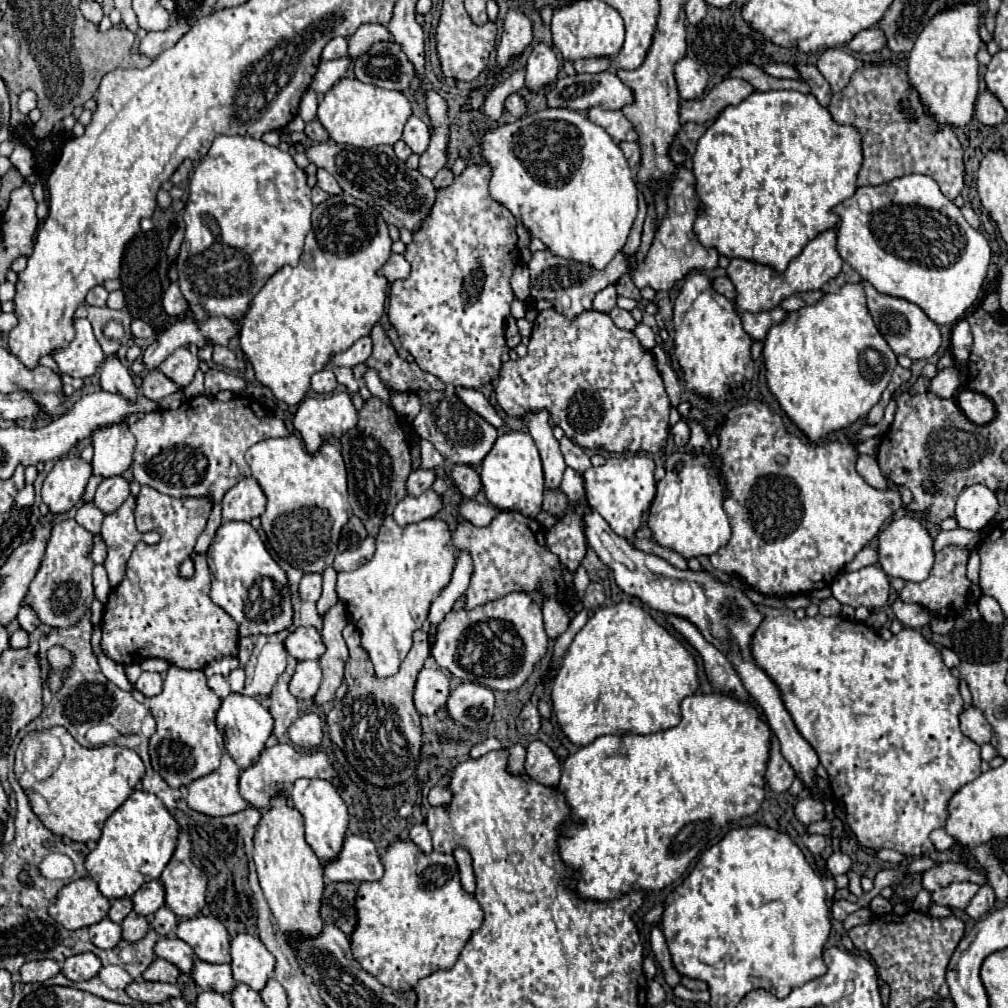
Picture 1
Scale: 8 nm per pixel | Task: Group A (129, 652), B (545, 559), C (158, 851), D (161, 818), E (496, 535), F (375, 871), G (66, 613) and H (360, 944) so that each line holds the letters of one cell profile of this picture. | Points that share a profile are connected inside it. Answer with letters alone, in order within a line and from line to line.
A
B E
C D
F
G
H

